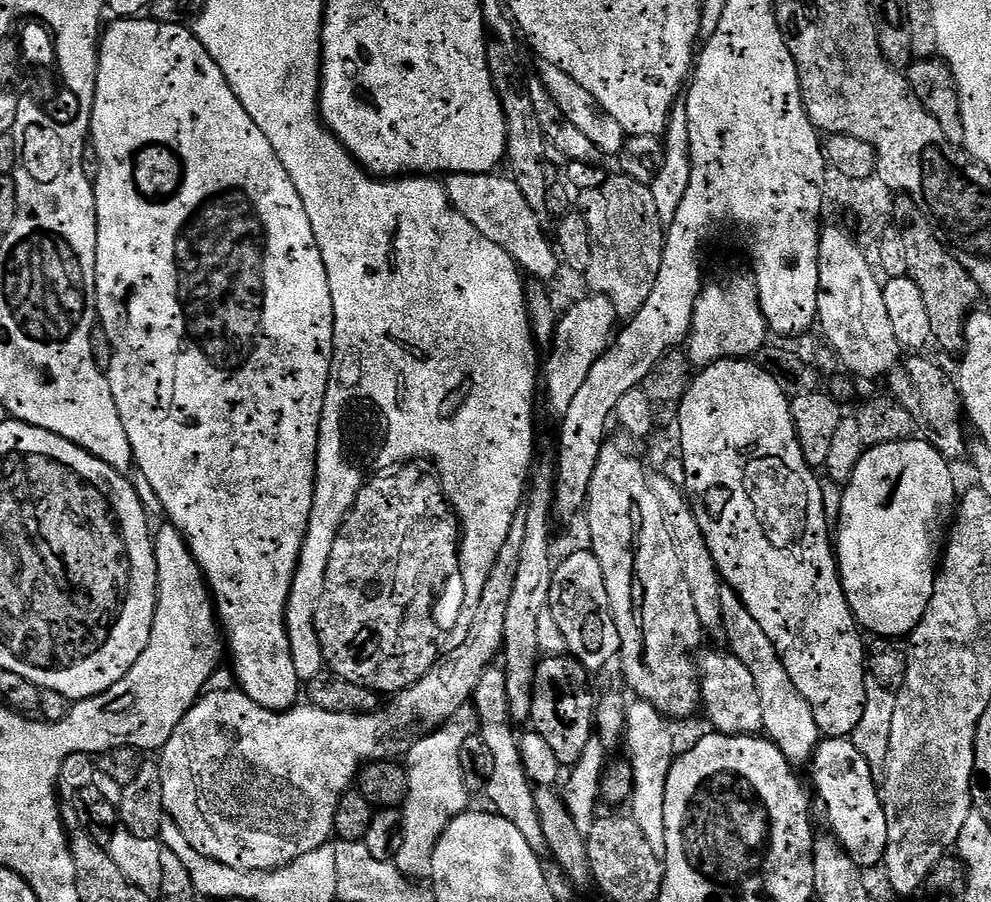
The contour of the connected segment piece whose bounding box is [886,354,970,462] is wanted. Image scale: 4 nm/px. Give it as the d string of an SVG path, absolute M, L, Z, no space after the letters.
M924 354L909 355L912 356L909 360L907 357L902 366L897 366L888 373L887 391L899 404L904 404L906 410L910 410L916 420L917 429L923 433L929 444L933 444L943 454L945 460L957 462L963 456L965 459L970 452L970 439L964 433L966 413L962 407L957 381L948 377L946 369L939 368L934 361L920 355Z

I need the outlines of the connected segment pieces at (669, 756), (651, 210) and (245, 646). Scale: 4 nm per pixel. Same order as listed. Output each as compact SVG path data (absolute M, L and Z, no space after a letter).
M639 698L633 699L627 705L628 710L628 726L626 729L626 748L628 744L628 752L630 763L632 766L632 798L630 801L630 817L638 824L642 833L646 834L647 841L650 842L651 849L655 854L663 858L666 854L666 778L670 778L670 770L672 769L672 761L678 755L678 747L676 748L676 736L672 733L673 725L670 723L669 717L663 716L654 706L650 706L650 702Z
M623 174L609 175L608 181L598 190L579 193L578 208L583 212L590 226L592 239L592 257L586 273L586 279L593 284L599 295L610 298L617 317L631 318L642 310L646 298L650 298L650 290L654 290L654 282L658 278L658 270L662 270L662 254L664 253L664 237L666 226L662 218L658 218L658 202L654 202L651 187L642 182L634 182L634 178Z
M116 18L111 22L113 24L109 23L103 29L100 38L100 65L96 75L94 110L90 114L92 118L90 142L98 150L98 162L100 163L98 178L94 182L96 221L98 222L96 314L99 323L104 324L107 334L110 335L113 346L113 362L106 373L108 385L114 394L114 406L118 406L122 426L126 426L126 438L130 438L135 471L143 476L146 482L150 482L154 494L158 494L158 502L162 502L165 517L184 535L188 549L192 551L198 566L204 572L204 579L208 582L208 591L212 593L216 615L222 625L223 635L226 637L226 648L230 653L230 660L232 656L230 667L239 691L244 692L254 702L258 702L258 706L262 706L266 710L287 712L289 708L297 707L302 696L302 682L298 678L298 670L294 670L294 658L290 650L290 638L288 637L288 627L284 624L284 615L288 609L290 590L294 586L294 574L298 570L300 551L304 546L306 532L310 526L310 512L314 506L320 423L332 373L332 351L334 350L334 298L330 298L330 282L326 274L326 266L322 262L322 250L318 250L314 226L310 226L310 218L306 215L306 206L302 206L302 198L298 194L294 182L290 182L290 174L286 174L286 166L282 166L274 146L270 146L270 138L266 138L266 134L262 134L262 130L256 125L254 118L250 118L250 114L242 106L242 102L238 102L234 90L228 85L228 79L225 78L218 66L218 62L214 62L214 58L210 58L210 54L202 46L195 31L182 24L162 24L159 20L151 18Z

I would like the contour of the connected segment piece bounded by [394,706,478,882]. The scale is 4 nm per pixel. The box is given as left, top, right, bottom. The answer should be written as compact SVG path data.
M466 706L462 710L458 710L458 714L454 714L454 718L449 720L447 724L443 724L439 730L431 732L428 736L421 736L407 749L408 797L402 805L404 833L402 834L402 847L399 848L394 863L398 871L413 882L424 882L431 877L434 866L434 850L438 846L446 826L455 816L469 811L470 793L462 778L460 755L462 754L462 742L466 742L466 738L474 735L477 728L476 710L471 706Z

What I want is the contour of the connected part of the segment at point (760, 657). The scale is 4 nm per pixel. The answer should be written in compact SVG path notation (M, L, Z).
M727 586L722 590L722 622L722 636L728 639L727 651L736 656L746 670L750 670L754 686L758 686L758 699L762 702L763 735L774 746L778 746L778 750L782 750L793 766L807 765L816 755L816 748L822 739L818 722L814 722L814 710L810 710L810 702L798 694L798 686L790 682L790 674L786 674L786 666L782 666L782 658L778 650L774 650L774 642L766 638L762 626L758 626L750 610L746 610L740 595Z

